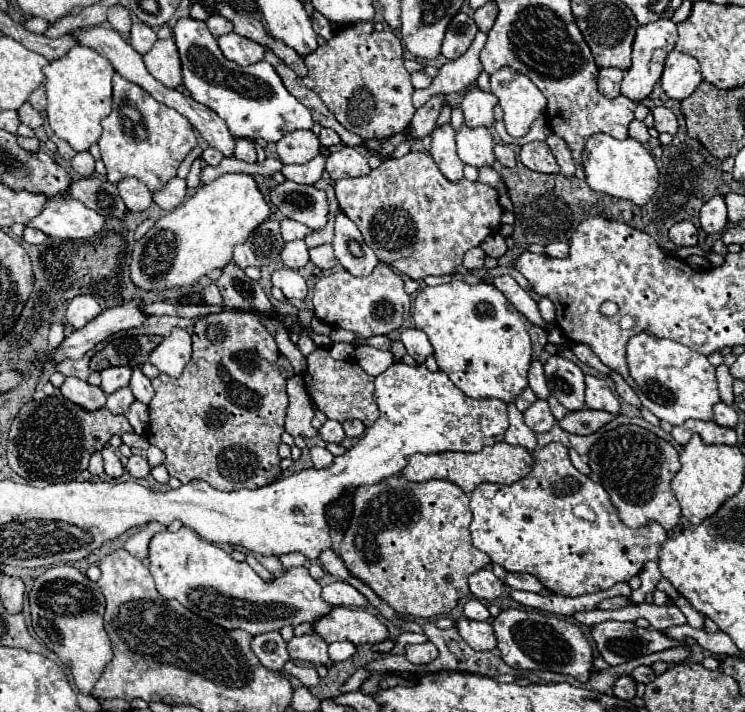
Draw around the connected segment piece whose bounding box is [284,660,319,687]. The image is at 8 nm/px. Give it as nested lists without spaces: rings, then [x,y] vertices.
[[[289,660],[289,663],[285,664],[284,672],[297,677],[305,687],[313,687],[319,683],[319,675],[313,666],[295,665],[293,661]]]

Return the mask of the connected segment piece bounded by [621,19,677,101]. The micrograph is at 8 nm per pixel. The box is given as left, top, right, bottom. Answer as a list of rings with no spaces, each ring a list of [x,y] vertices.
[[[671,19],[641,25],[637,29],[635,43],[633,43],[633,65],[631,65],[631,69],[625,71],[621,95],[629,97],[631,101],[643,101],[653,91],[655,83],[661,79],[665,59],[667,59],[669,51],[673,51],[675,43],[677,43],[677,25]]]

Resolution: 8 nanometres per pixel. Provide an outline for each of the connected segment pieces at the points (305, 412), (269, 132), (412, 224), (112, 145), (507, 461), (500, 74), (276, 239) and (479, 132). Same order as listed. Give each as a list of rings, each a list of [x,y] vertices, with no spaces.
[[[293,375],[287,379],[287,395],[289,395],[289,407],[287,407],[287,421],[285,431],[293,437],[317,437],[317,431],[311,425],[311,417],[315,413],[315,405],[309,399],[303,379],[299,375]]]
[[[181,17],[177,21],[177,25],[173,27],[173,39],[177,43],[183,65],[185,89],[189,89],[191,97],[197,103],[207,105],[227,123],[231,137],[255,139],[259,135],[261,139],[275,143],[289,131],[311,129],[313,119],[309,109],[285,89],[281,77],[267,61],[259,61],[249,67],[227,61],[205,21],[191,17]]]
[[[409,151],[401,159],[385,159],[381,167],[371,169],[369,175],[339,179],[333,187],[339,207],[359,227],[365,243],[375,251],[377,259],[415,281],[425,279],[427,275],[459,273],[463,255],[481,245],[485,237],[497,233],[501,227],[503,209],[499,205],[499,193],[493,187],[469,179],[449,181],[443,177],[433,157],[421,151]]]
[[[117,73],[113,75],[113,113],[105,117],[101,125],[103,135],[99,139],[99,149],[107,167],[107,179],[117,185],[127,177],[135,177],[145,183],[151,193],[163,189],[163,185],[177,175],[181,161],[197,145],[187,117],[155,101],[147,91],[125,81]]]
[[[499,441],[495,445],[487,445],[479,453],[455,453],[455,451],[445,451],[445,453],[435,453],[435,455],[415,453],[409,457],[409,463],[403,469],[403,475],[411,481],[447,479],[447,481],[459,485],[465,493],[471,493],[481,483],[511,485],[511,483],[527,477],[531,473],[533,465],[535,465],[535,457],[529,449],[525,449],[521,445],[509,445],[505,441]]]
[[[503,67],[491,75],[491,91],[499,99],[511,137],[523,137],[531,123],[547,113],[547,99],[539,87],[511,67]]]
[[[267,219],[249,235],[249,239],[243,245],[235,247],[233,259],[241,269],[263,267],[271,263],[271,251],[273,251],[273,261],[281,255],[283,245],[285,243],[279,233],[279,221]]]
[[[463,125],[457,131],[455,141],[457,141],[459,159],[463,163],[473,165],[473,167],[493,165],[493,161],[495,161],[495,155],[493,155],[495,141],[493,141],[493,135],[489,133],[487,127],[475,127],[473,129],[473,127]]]

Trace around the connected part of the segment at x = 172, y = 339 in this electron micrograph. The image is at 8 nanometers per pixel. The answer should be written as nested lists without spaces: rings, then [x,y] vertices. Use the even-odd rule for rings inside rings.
[[[175,327],[169,337],[165,337],[149,355],[149,361],[171,377],[179,377],[185,363],[191,359],[191,335],[187,329]]]

